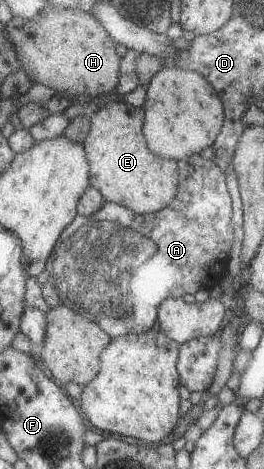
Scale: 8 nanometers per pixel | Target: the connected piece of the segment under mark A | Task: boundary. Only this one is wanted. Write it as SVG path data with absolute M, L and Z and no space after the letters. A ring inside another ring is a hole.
M198 154L181 159L177 163L181 167L179 169L179 194L171 205L155 214L135 214L129 207L106 202L105 206L91 216L89 221L85 225L81 225L75 233L61 235L58 246L55 247L55 252L49 260L48 270L54 287L58 289L59 295L62 297L62 304L73 308L75 312L79 312L79 315L98 323L112 338L152 331L152 327L155 327L155 323L158 322L159 307L162 306L165 299L181 298L181 295L185 294L195 295L201 290L208 291L213 287L218 287L219 283L223 281L225 273L228 272L229 257L231 257L233 241L235 241L235 227L233 227L233 201L231 201L231 193L227 187L225 171L214 160L205 159Z

